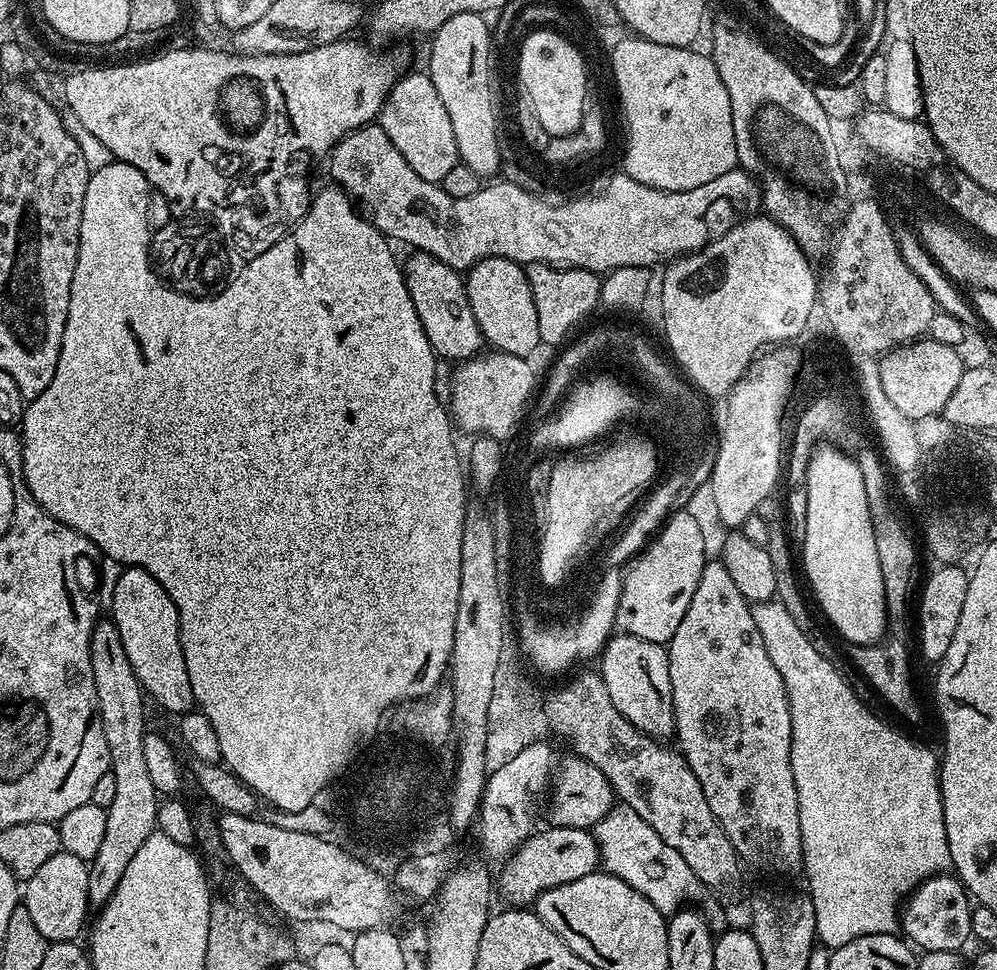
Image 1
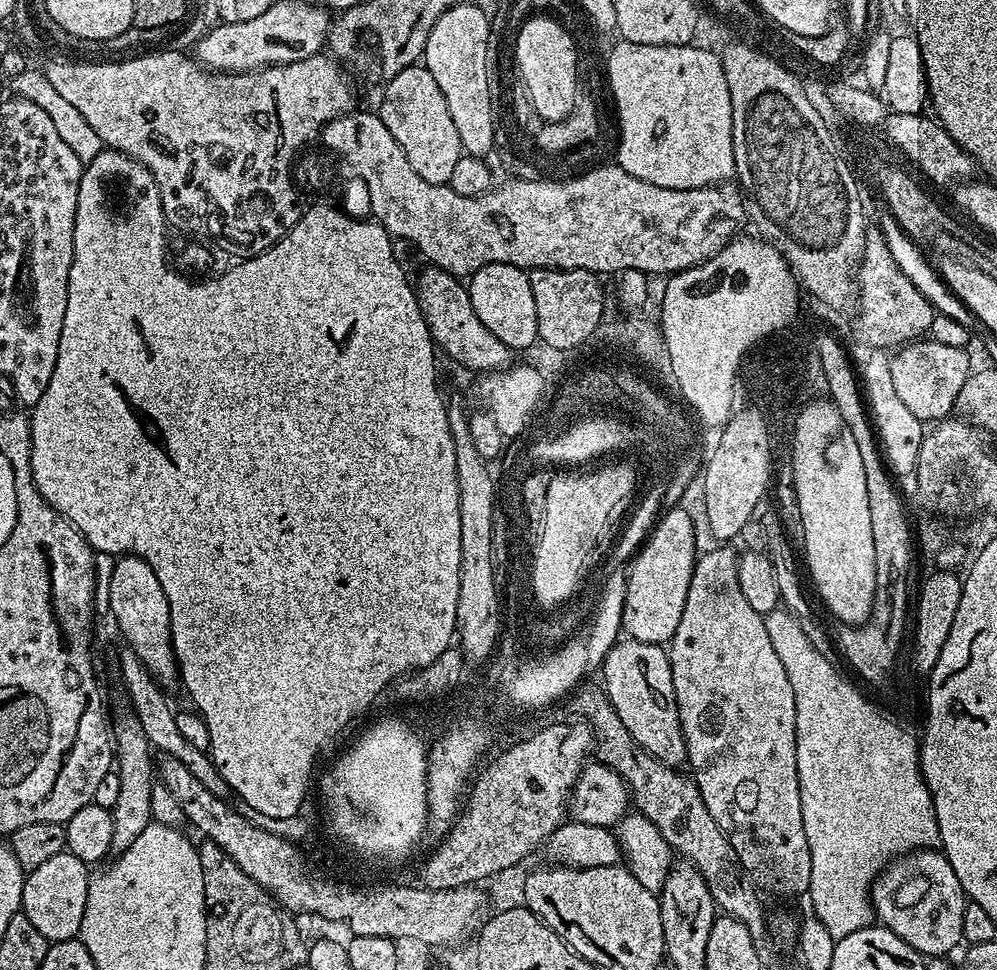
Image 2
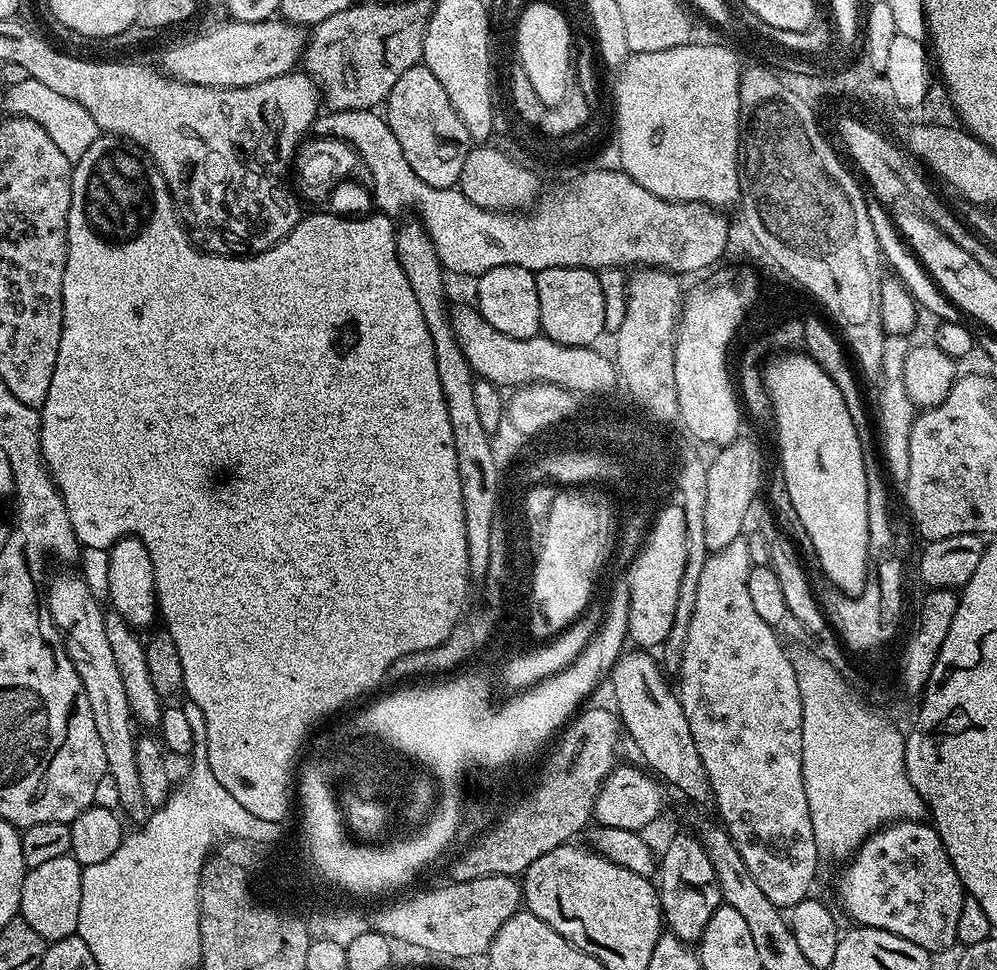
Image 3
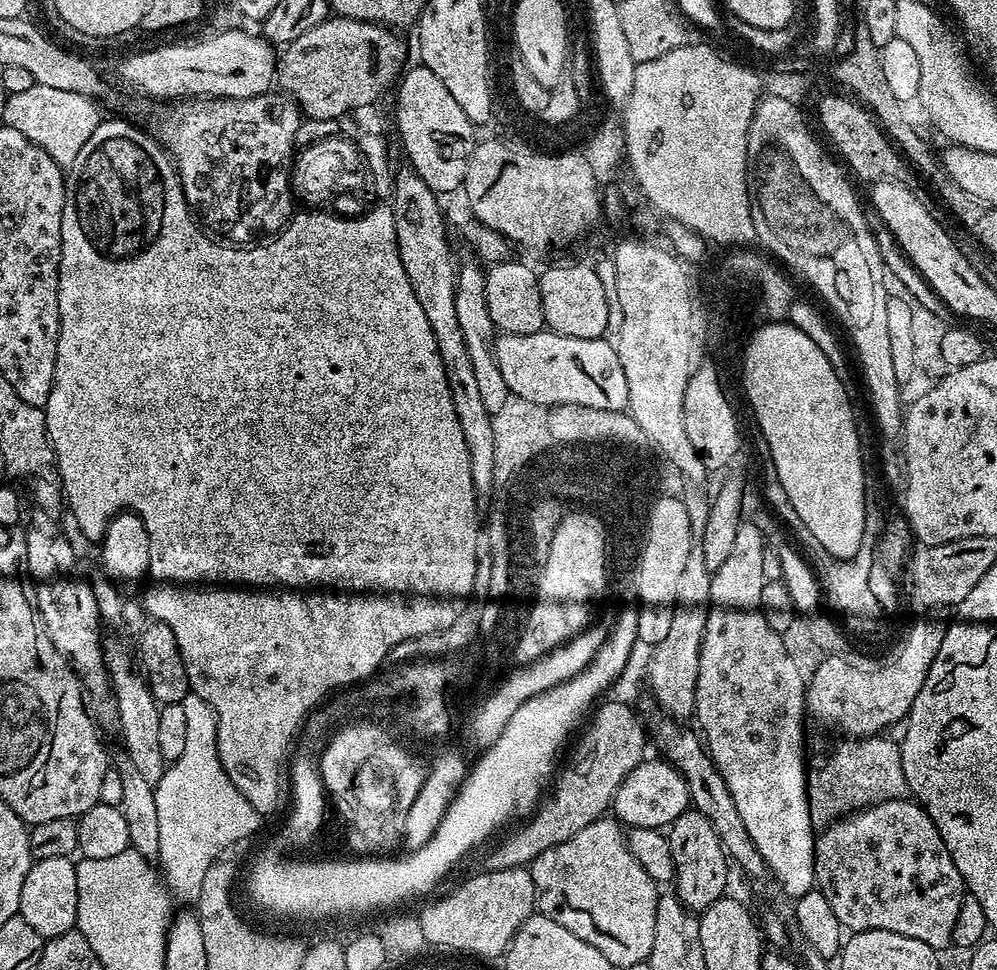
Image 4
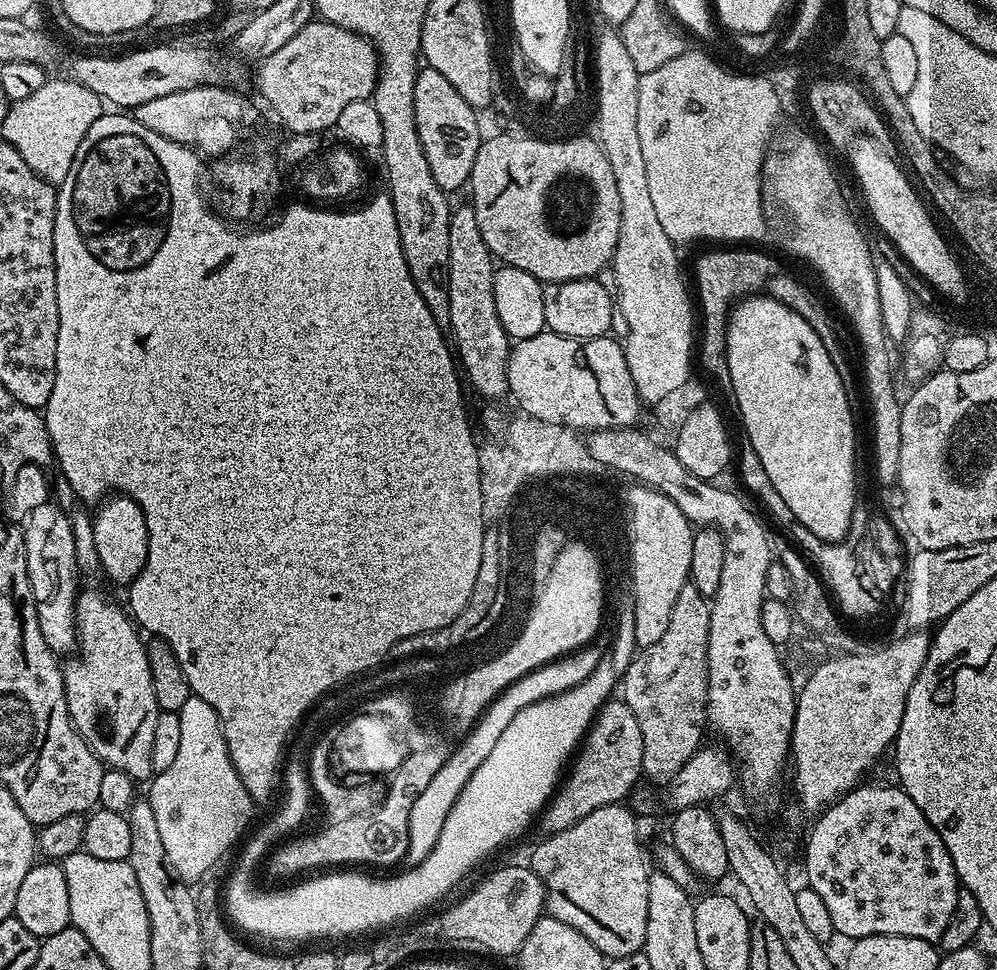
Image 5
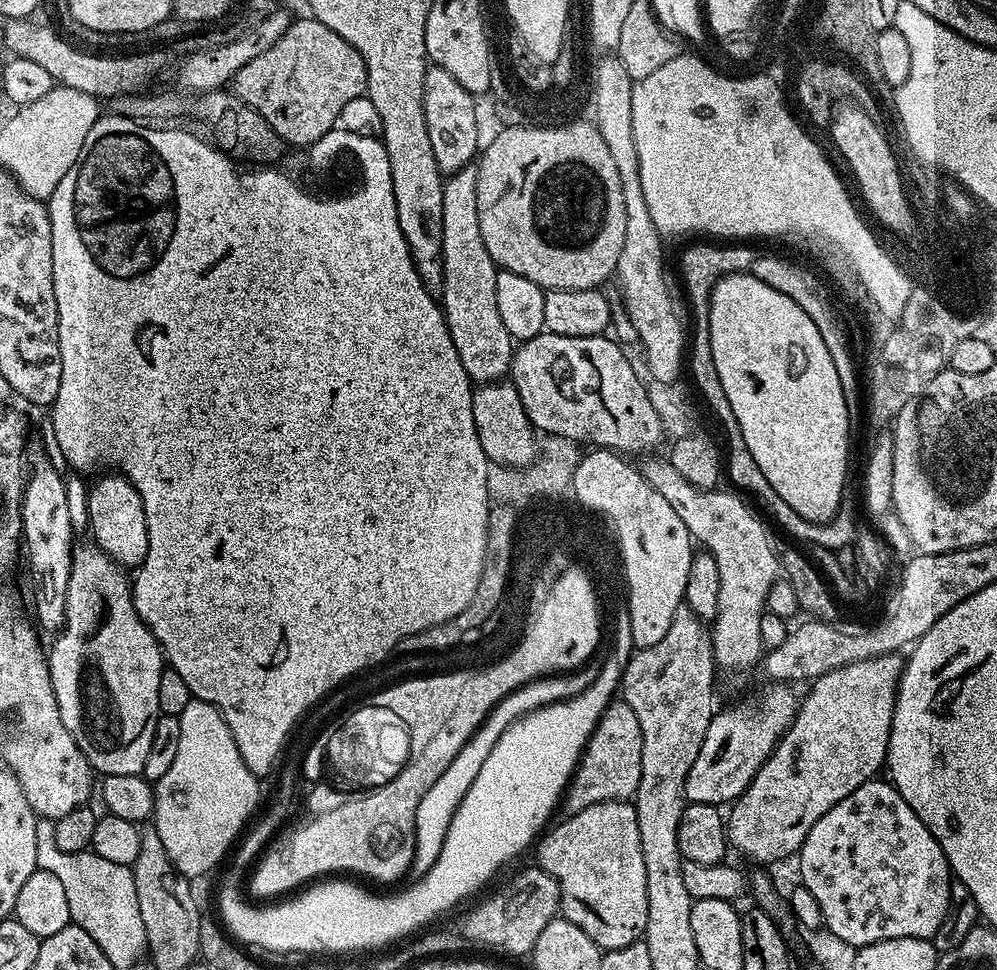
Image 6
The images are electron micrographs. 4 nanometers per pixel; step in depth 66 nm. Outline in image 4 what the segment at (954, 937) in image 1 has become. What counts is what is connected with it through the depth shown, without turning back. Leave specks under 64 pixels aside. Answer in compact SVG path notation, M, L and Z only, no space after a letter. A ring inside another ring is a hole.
M911 799L870 804L828 825L816 838L814 870L815 887L830 902L830 910L834 910L841 929L890 930L906 938L918 938L918 942L926 942L926 946L937 950L952 944L958 906L962 906L966 894L964 880L958 874L958 866L954 866L954 858L950 858L950 850L946 850L946 842L942 842L942 834L938 834L938 826Z

